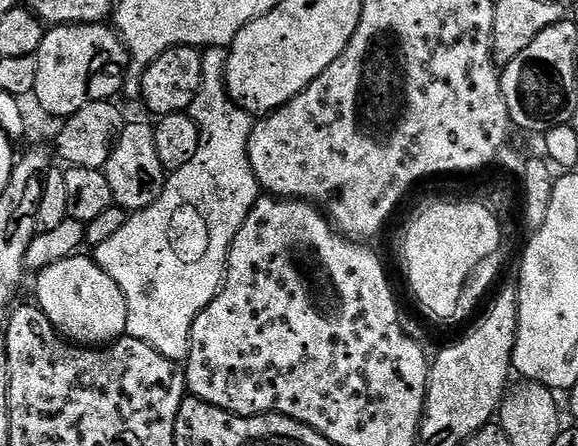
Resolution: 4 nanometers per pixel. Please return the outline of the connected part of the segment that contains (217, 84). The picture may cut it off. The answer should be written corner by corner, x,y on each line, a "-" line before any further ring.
209,47
203,51
203,84
199,90
199,96
195,98
193,114
196,121
199,122
199,129
203,132
205,138
201,149
197,149
197,157
193,157
193,161
189,165
170,172
167,184
163,186
163,192
159,200
143,211
134,212
125,221
125,225
121,225
121,229
117,229
117,233
113,233
113,237
109,237
109,241
105,241
101,246
94,248
93,251
95,262
98,263
99,267
105,269
105,273
109,273
109,277
113,277
113,281
117,281
117,285
123,290
123,295
127,298
127,331
130,338
145,341
151,347
157,348
166,359
174,359
176,361
186,360
187,356
191,354
195,318
219,294
227,274
227,260
231,253
231,246
235,241
235,234
243,228
249,213
255,207
255,202
261,197
261,188
251,168
249,155
249,137
251,136
251,128
253,126
253,115
252,112
244,111
227,93
227,80
225,78
227,56
228,52
221,47

